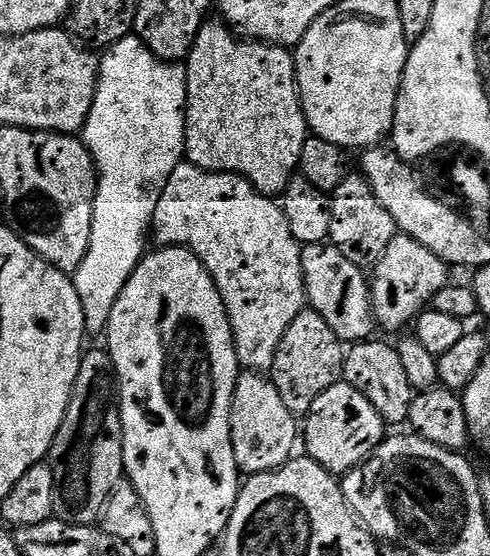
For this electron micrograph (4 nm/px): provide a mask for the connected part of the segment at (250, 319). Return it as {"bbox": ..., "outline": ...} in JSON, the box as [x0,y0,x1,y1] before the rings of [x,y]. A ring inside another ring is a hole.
{"bbox":[152,160,307,372],"outline":[[[183,160],[176,168],[172,168],[172,176],[168,176],[168,184],[164,184],[164,192],[160,192],[160,204],[156,204],[156,212],[152,223],[152,238],[159,247],[185,246],[191,254],[204,264],[204,268],[212,276],[220,296],[224,300],[224,308],[228,312],[230,327],[234,333],[234,347],[238,357],[239,367],[246,372],[268,372],[272,368],[272,360],[276,360],[276,348],[280,348],[280,340],[284,340],[284,332],[288,332],[288,324],[300,316],[302,310],[307,309],[306,285],[304,284],[304,272],[302,271],[302,246],[299,245],[288,228],[288,220],[285,219],[283,207],[271,195],[261,194],[240,174],[212,174],[208,170],[196,168],[193,164]]]}

